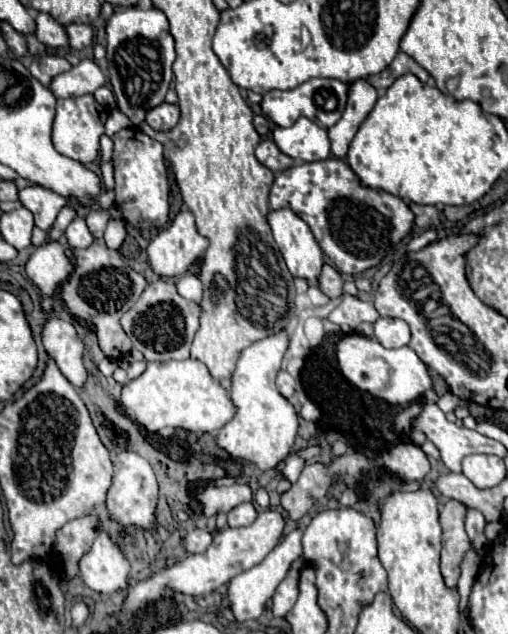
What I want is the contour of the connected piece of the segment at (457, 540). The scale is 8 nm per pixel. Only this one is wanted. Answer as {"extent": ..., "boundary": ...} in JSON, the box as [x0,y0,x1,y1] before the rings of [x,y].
{"extent":[440,499,470,587],"boundary":[[[456,499],[446,501],[440,511],[440,525],[442,525],[442,561],[440,571],[448,587],[454,587],[460,577],[460,561],[464,559],[466,551],[470,549],[470,539],[464,531],[468,507]]]}

